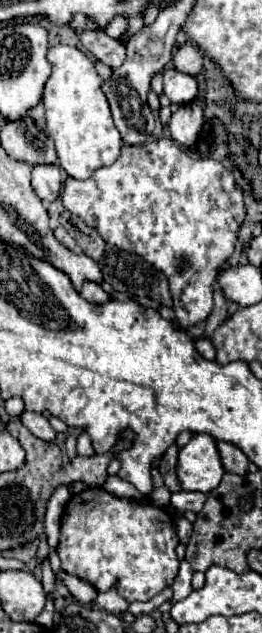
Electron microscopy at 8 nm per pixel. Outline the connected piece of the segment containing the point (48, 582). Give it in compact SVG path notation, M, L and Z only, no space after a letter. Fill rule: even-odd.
M44 561L42 563L42 587L44 587L44 591L46 591L46 595L50 595L52 591L54 591L54 585L56 585L56 581L54 581L54 573L52 573L52 569L50 569L50 561Z

